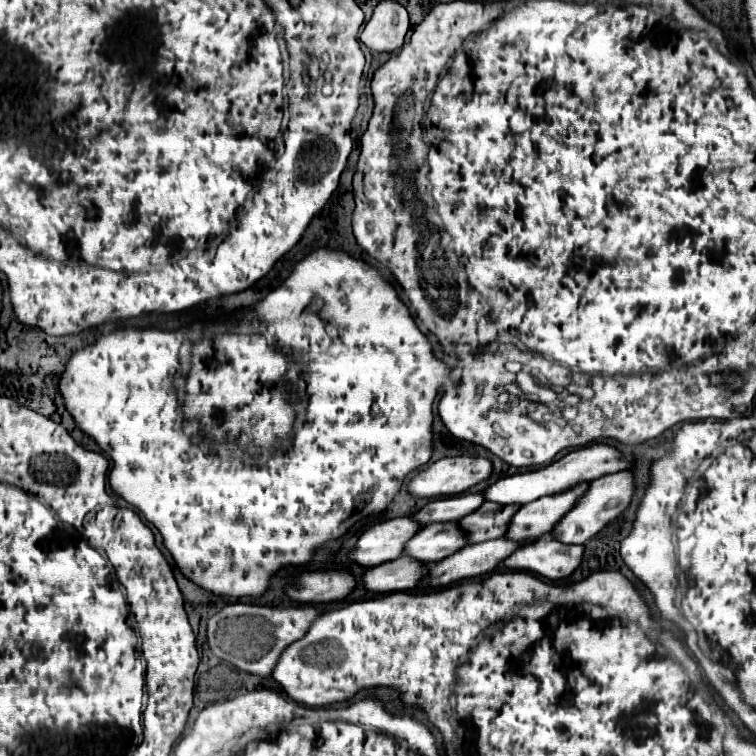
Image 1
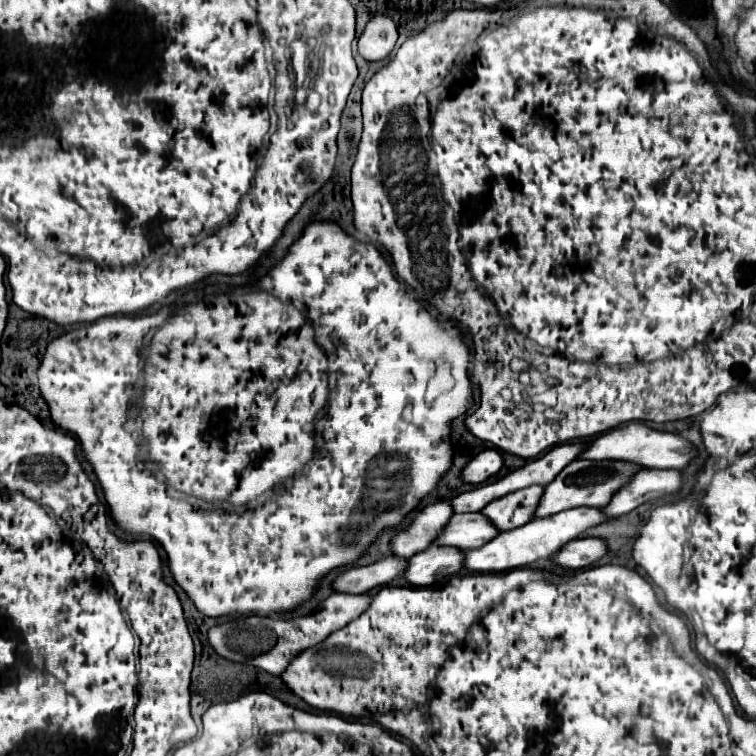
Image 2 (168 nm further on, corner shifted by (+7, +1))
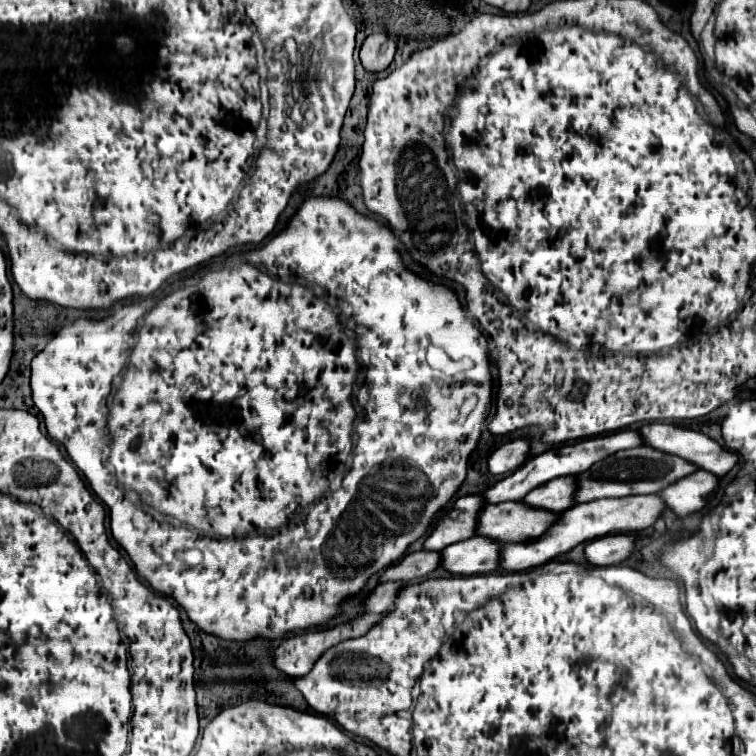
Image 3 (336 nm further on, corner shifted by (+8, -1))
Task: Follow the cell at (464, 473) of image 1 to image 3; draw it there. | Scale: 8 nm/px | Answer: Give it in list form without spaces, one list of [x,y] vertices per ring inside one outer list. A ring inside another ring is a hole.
[[[520,437],[516,441],[502,445],[498,451],[494,451],[492,457],[488,459],[488,469],[494,475],[512,473],[520,465],[524,465],[528,457],[530,457],[530,439]]]

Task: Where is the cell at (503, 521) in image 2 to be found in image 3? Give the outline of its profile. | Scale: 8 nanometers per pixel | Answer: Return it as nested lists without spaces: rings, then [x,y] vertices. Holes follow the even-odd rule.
[[[568,475],[568,477],[558,477],[558,479],[552,479],[550,483],[546,485],[540,485],[536,489],[532,489],[522,501],[528,503],[528,505],[534,505],[534,507],[542,507],[542,509],[548,509],[548,511],[554,511],[554,513],[562,513],[566,509],[570,509],[574,503],[574,475]]]

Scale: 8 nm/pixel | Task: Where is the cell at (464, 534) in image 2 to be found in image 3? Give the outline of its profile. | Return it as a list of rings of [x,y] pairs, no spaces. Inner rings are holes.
[[[504,501],[484,507],[478,519],[478,533],[502,543],[526,543],[532,539],[540,539],[548,531],[550,523],[554,523],[554,519],[558,519],[558,515],[550,515],[550,511],[534,511],[532,507],[526,507],[526,503]]]

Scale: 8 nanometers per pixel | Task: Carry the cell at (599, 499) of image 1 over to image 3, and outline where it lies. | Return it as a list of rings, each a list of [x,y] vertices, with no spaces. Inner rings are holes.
[[[696,471],[666,489],[660,491],[660,497],[666,501],[666,505],[680,517],[696,513],[706,507],[708,497],[718,487],[718,477],[710,471]]]

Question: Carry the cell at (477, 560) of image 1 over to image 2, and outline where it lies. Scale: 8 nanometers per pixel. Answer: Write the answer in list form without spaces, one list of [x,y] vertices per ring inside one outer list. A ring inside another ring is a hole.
[[[569,509],[565,513],[557,513],[545,519],[533,519],[527,525],[521,525],[517,529],[499,533],[495,539],[487,541],[483,547],[479,549],[469,549],[463,555],[463,567],[467,571],[475,571],[475,573],[501,573],[501,571],[511,571],[517,567],[525,567],[537,559],[547,559],[553,553],[557,553],[561,549],[561,545],[565,545],[567,541],[579,537],[579,533],[583,533],[589,527],[595,527],[599,523],[603,523],[605,517],[599,513],[599,509]]]

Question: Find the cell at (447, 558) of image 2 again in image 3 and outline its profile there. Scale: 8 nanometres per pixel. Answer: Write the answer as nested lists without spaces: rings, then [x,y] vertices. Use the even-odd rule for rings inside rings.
[[[478,535],[454,543],[442,551],[442,567],[458,575],[478,575],[498,571],[498,555],[502,543],[490,543],[490,539],[478,539]]]

